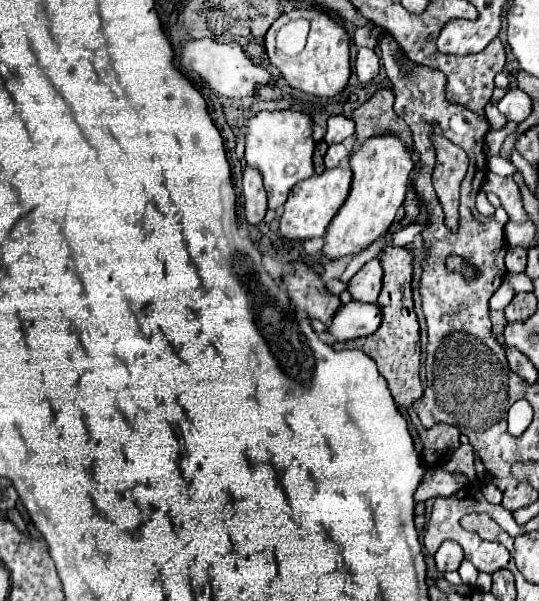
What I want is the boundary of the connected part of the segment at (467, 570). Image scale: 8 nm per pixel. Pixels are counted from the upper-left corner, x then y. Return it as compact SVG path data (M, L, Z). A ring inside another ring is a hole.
M463 561L461 563L461 567L459 567L459 575L461 575L461 579L463 579L463 583L467 583L467 585L475 585L475 579L477 579L477 569L475 569L475 565L471 563L471 561Z

